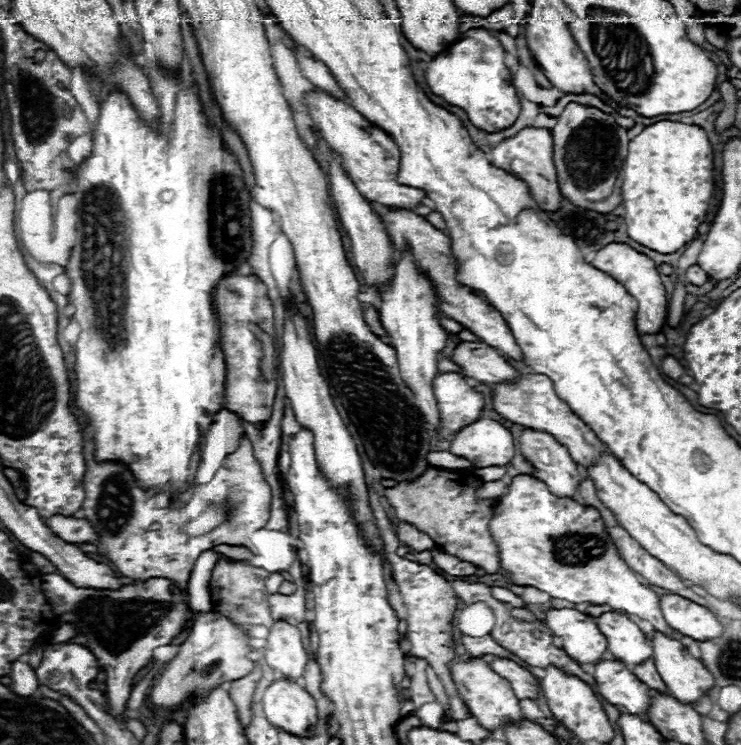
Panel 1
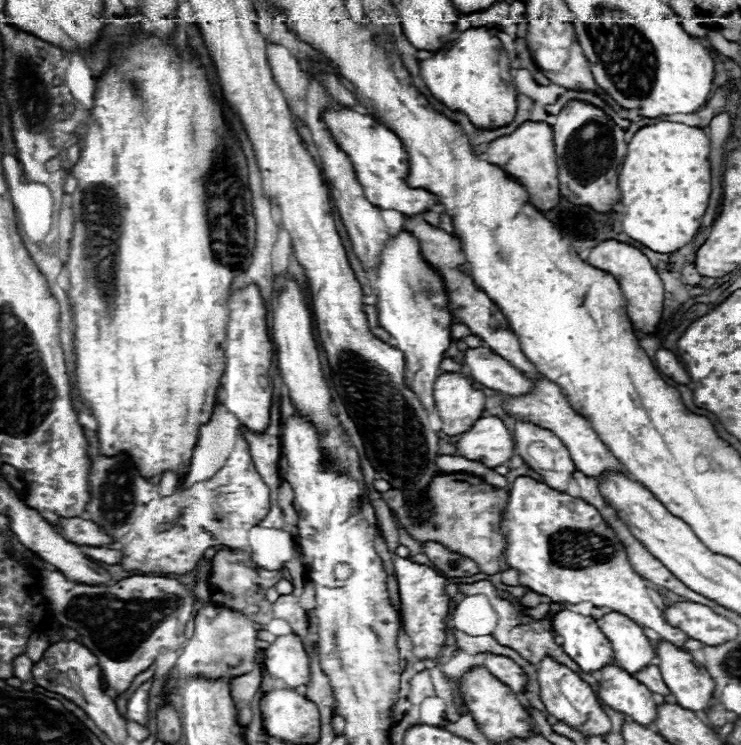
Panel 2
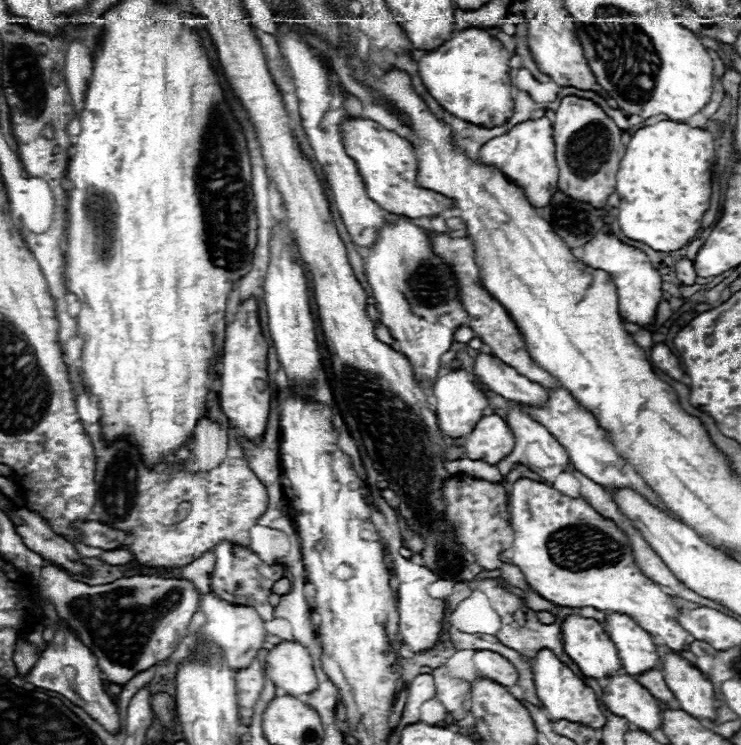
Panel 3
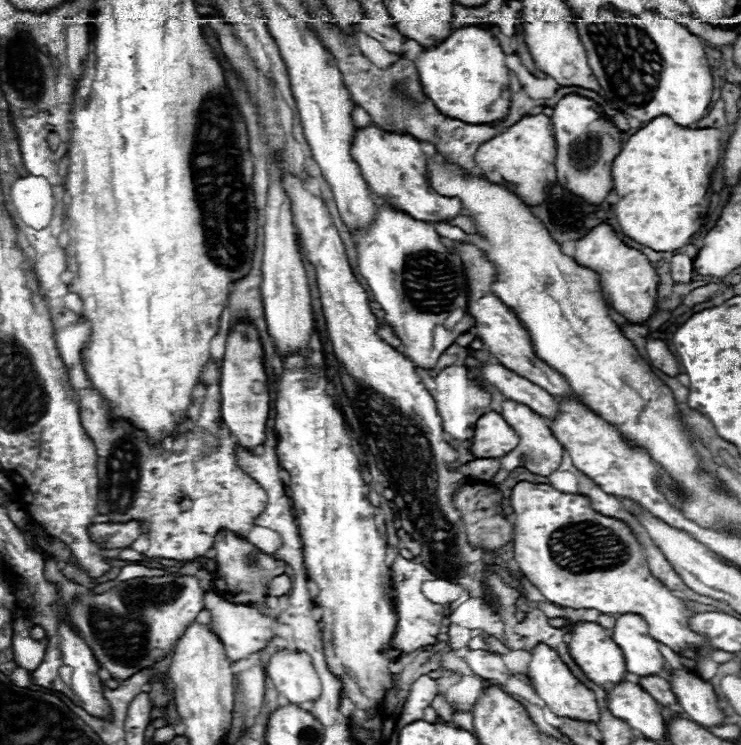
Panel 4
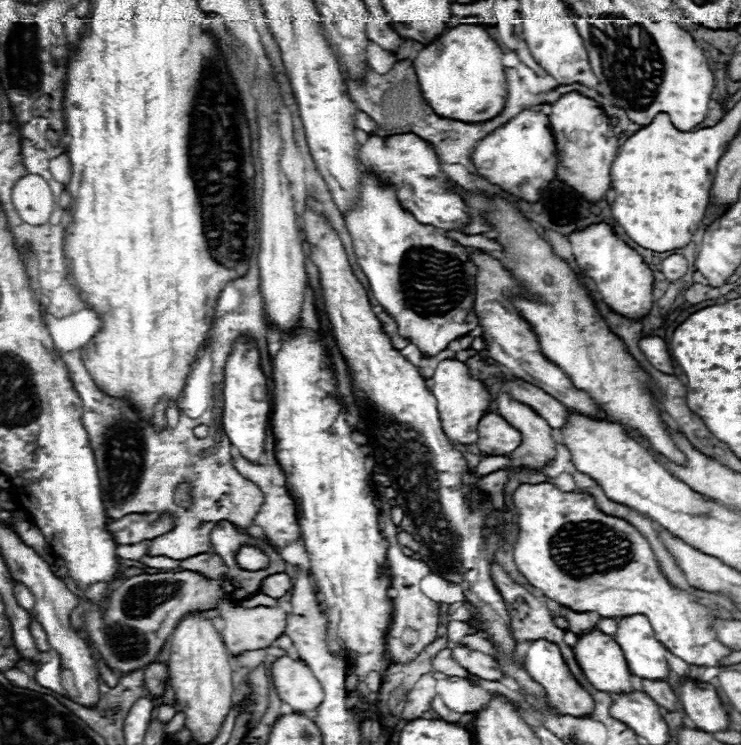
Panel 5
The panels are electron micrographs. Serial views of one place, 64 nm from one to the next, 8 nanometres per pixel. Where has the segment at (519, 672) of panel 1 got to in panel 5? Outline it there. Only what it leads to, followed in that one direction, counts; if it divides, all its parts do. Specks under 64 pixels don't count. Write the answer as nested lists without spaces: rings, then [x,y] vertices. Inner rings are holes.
[[[454,646],[452,658],[464,670],[468,670],[472,676],[478,676],[482,680],[502,680],[502,672],[498,670],[498,662],[480,650],[472,650],[468,646]]]

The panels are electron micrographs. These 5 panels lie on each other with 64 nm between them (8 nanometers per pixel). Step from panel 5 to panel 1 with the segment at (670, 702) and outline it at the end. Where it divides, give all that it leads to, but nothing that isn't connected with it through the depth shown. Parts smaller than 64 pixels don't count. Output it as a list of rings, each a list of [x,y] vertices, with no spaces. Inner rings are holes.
[[[648,660],[648,664],[640,664],[640,668],[632,668],[632,674],[644,682],[650,690],[658,690],[662,694],[668,694],[668,688],[666,684],[660,680],[660,674],[656,672],[656,666],[652,660]]]

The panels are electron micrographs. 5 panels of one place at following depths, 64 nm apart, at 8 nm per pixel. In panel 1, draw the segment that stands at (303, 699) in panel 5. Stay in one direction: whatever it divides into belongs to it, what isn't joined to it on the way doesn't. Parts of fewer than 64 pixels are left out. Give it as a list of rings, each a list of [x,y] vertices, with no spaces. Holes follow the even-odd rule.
[[[278,622],[278,626],[268,634],[264,660],[286,680],[296,682],[298,678],[302,678],[306,674],[306,664],[310,658],[302,646],[298,628],[288,622]]]

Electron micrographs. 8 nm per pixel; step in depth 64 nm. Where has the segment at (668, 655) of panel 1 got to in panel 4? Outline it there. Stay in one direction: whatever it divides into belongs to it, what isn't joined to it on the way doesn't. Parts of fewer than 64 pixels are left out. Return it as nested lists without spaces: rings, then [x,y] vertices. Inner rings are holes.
[[[682,668],[672,672],[670,686],[678,698],[678,704],[684,708],[692,722],[704,728],[724,724],[724,712],[718,708],[718,696],[710,682]]]

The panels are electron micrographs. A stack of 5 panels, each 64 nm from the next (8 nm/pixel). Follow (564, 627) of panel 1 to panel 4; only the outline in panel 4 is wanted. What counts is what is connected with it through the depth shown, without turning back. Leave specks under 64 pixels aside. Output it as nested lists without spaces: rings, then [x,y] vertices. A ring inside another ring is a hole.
[[[582,622],[582,624],[570,626],[570,634],[572,634],[572,640],[568,642],[568,650],[588,680],[592,680],[594,684],[598,684],[602,688],[604,686],[616,686],[616,684],[626,680],[624,656],[622,656],[618,644],[612,640],[612,634],[608,630],[604,630],[596,622]]]

